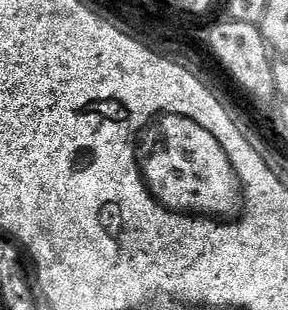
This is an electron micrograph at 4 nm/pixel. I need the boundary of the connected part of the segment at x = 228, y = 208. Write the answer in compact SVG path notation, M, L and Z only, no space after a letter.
M188 118L174 121L174 129L182 129L182 125L186 125L186 133L190 133L190 137L198 137L202 157L142 157L154 192L167 205L178 205L178 209L206 209L206 213L229 213L234 217L239 212L242 197L238 177L230 173L230 165L226 165L222 149L218 149L202 129L198 129L200 125L190 125Z

